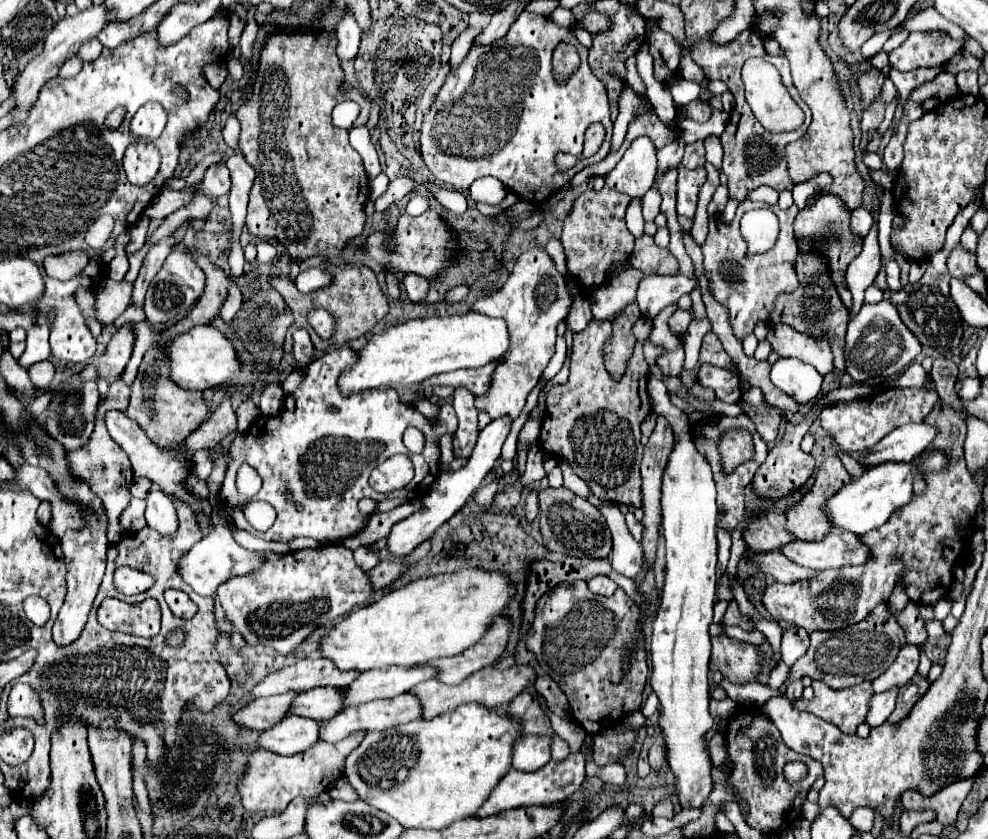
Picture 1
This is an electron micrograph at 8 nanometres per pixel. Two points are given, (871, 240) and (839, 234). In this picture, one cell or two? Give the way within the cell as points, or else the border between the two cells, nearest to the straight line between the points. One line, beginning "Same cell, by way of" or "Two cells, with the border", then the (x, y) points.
Two cells, with the border (850, 309), (853, 306), (853, 296), (845, 283), (845, 271), (860, 255), (863, 248), (863, 240)

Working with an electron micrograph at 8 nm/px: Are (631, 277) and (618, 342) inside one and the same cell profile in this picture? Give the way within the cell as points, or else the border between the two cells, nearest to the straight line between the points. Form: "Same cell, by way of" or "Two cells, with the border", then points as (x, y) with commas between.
Two cells, with the border (611, 321), (612, 318), (616, 316), (616, 314), (619, 314), (623, 309), (627, 308), (628, 304), (634, 303), (636, 301)

